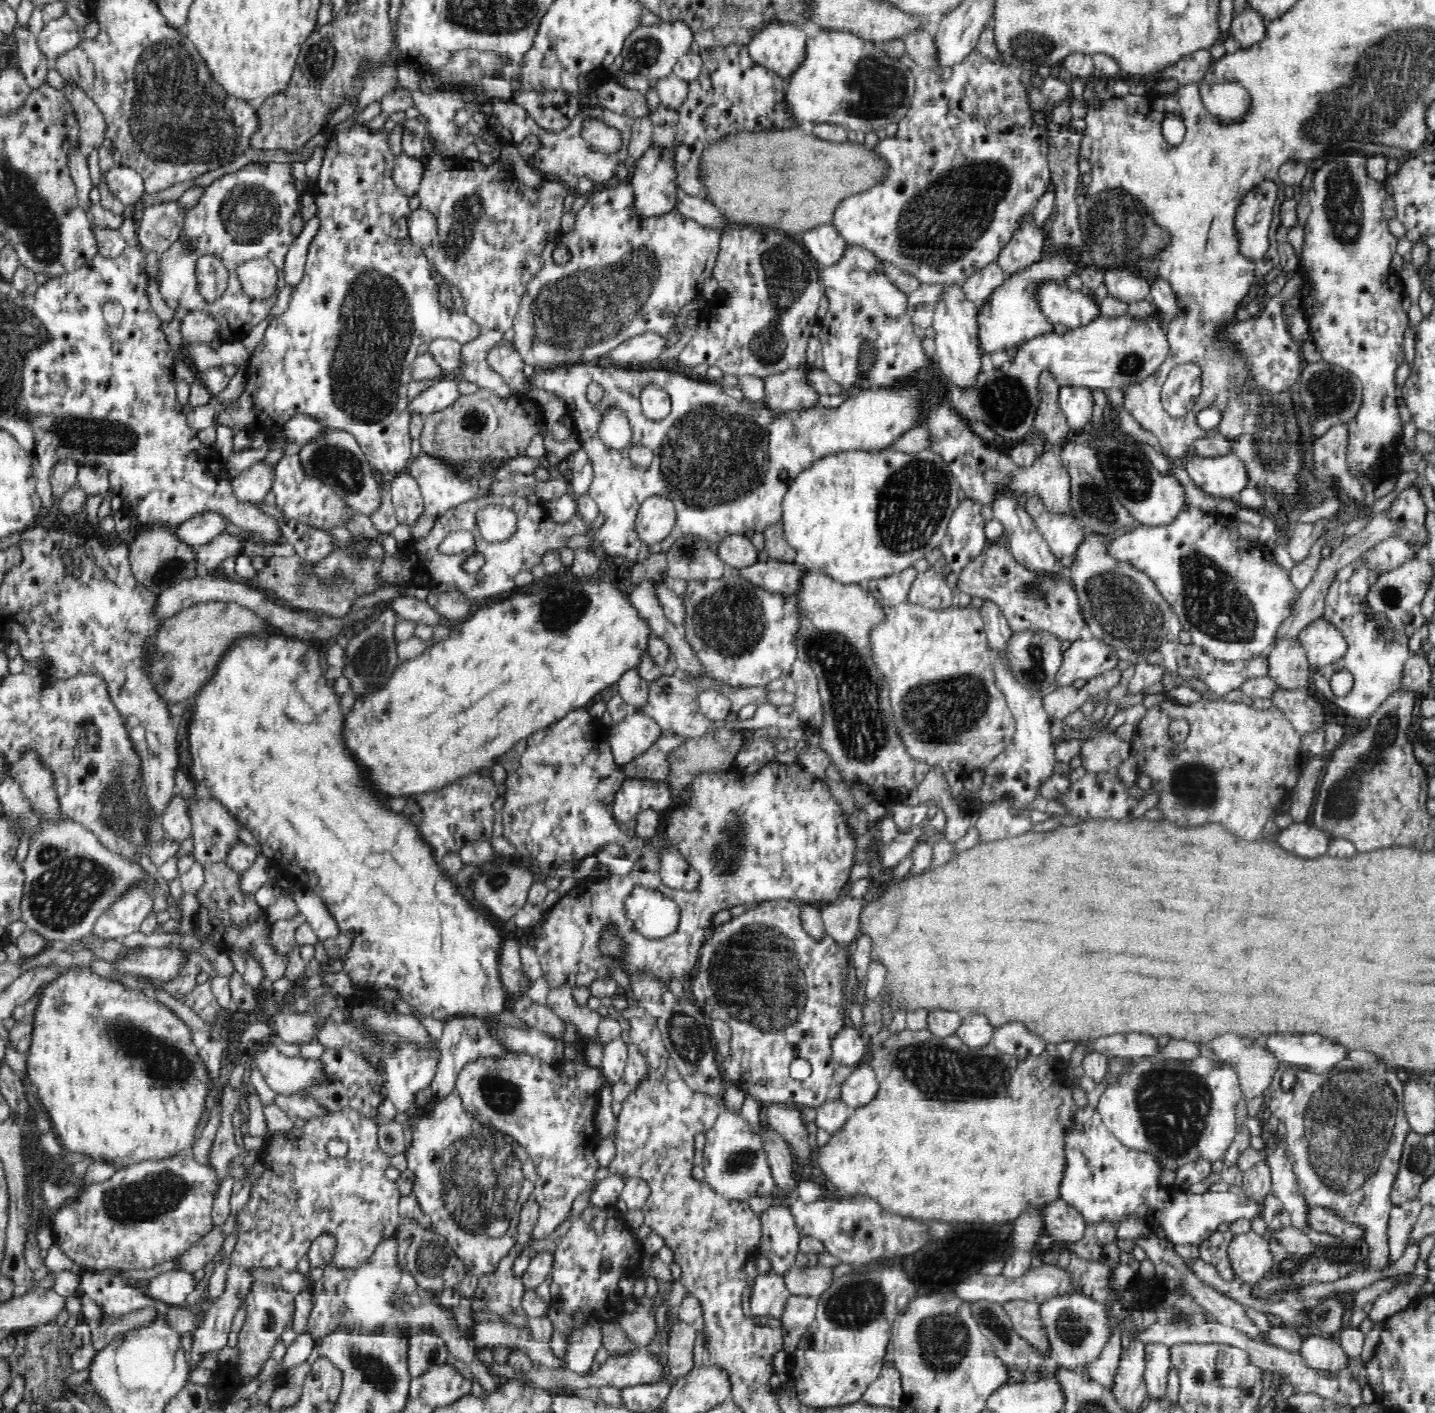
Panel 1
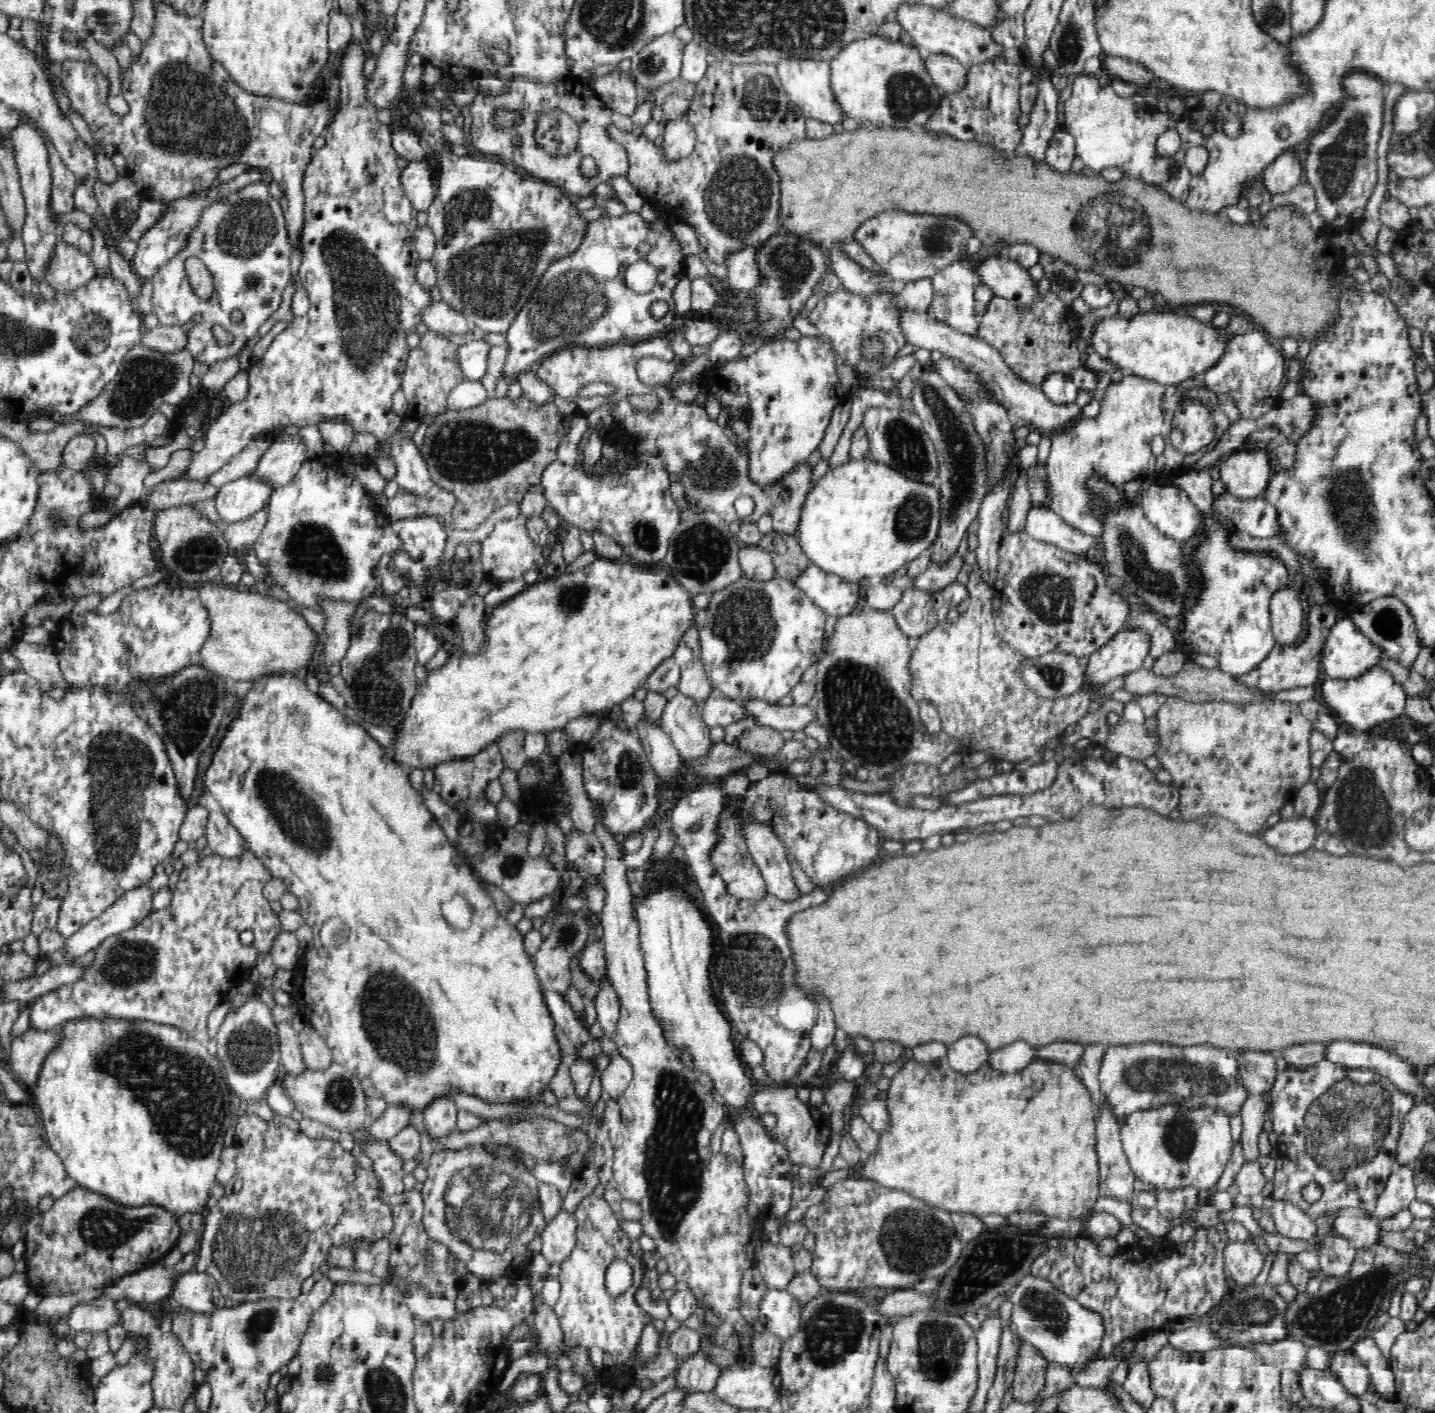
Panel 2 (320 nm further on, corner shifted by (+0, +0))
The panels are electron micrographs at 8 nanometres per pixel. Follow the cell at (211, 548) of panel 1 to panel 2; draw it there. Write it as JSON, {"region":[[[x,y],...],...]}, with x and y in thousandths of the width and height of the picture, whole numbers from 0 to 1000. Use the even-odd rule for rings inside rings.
{"region":[[[185,360],[181,361],[171,368],[156,372],[155,380],[162,392],[165,393],[167,388],[170,388],[170,386],[178,385],[178,382],[183,376],[186,364]]]}

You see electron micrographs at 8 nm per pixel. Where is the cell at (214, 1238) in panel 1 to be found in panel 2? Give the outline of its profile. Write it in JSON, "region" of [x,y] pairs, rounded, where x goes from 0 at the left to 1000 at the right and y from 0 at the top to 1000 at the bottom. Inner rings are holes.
{"region":[[[109,896],[98,900],[90,902],[72,912],[72,917],[80,921],[89,919],[94,922],[109,921],[119,916],[123,899],[116,896]]]}

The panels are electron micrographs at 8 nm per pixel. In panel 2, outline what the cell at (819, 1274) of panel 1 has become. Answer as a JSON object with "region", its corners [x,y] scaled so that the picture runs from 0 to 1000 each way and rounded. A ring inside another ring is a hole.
{"region":[[[530,877],[526,890],[526,897],[532,905],[533,912],[546,913],[556,902],[551,883],[544,880],[539,880],[534,877]]]}

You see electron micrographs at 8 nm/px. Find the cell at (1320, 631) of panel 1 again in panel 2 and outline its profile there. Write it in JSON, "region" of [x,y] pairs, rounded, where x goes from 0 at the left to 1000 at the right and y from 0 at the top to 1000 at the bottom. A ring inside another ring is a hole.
{"region":[[[939,435],[932,437],[922,453],[919,469],[924,479],[941,481],[948,478],[953,473],[959,471],[964,460],[945,444]]]}

